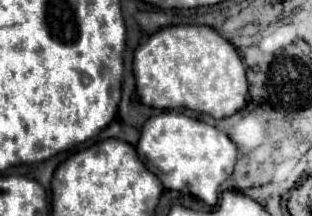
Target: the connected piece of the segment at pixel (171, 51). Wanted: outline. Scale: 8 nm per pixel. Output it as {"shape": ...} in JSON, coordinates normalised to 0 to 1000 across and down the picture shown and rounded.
{"shape":[[[558,116],[481,162],[429,245],[436,421],[462,486],[500,505],[615,505],[718,551],[788,477],[795,375],[769,255],[667,116]]]}

